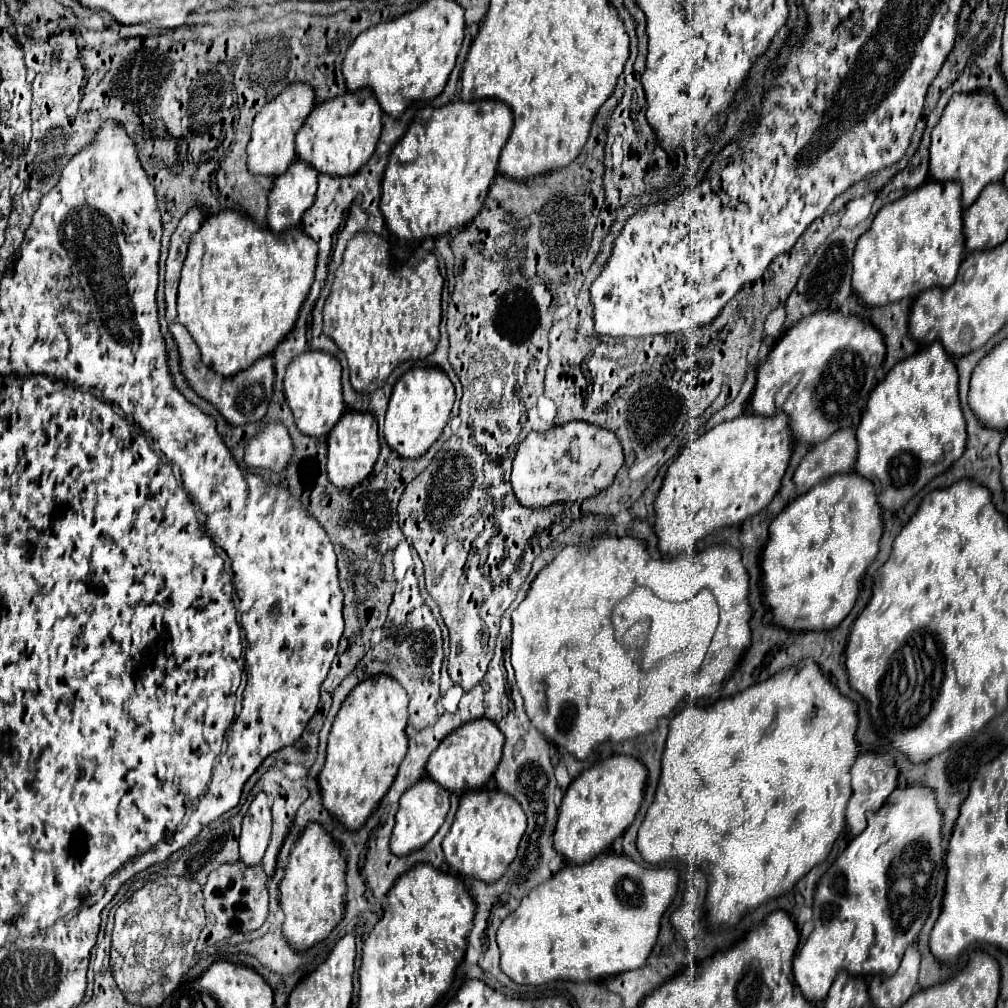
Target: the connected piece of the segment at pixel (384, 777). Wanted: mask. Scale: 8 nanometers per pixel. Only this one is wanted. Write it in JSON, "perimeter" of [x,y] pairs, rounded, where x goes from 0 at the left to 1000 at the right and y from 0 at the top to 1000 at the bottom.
{"perimeter":[[[369,671],[357,677],[333,708],[315,778],[321,802],[345,823],[359,821],[389,780],[395,760],[403,750],[403,716],[405,688],[387,671]]]}

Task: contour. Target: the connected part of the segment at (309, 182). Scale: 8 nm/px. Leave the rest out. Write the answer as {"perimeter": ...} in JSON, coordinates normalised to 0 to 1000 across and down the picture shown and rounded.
{"perimeter":[[[292,159],[290,165],[272,179],[268,188],[264,212],[266,226],[270,230],[280,230],[296,224],[302,208],[313,198],[313,185],[315,171],[300,159]]]}

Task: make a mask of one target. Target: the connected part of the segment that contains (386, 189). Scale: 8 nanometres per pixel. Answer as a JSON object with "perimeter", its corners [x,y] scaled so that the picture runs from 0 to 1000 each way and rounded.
{"perimeter":[[[472,99],[472,101],[448,101],[440,107],[421,107],[407,123],[401,137],[391,145],[381,179],[377,208],[383,226],[393,236],[393,260],[401,260],[409,252],[409,238],[433,236],[444,232],[448,226],[462,224],[476,210],[486,181],[492,175],[494,155],[508,129],[508,109],[496,99]]]}

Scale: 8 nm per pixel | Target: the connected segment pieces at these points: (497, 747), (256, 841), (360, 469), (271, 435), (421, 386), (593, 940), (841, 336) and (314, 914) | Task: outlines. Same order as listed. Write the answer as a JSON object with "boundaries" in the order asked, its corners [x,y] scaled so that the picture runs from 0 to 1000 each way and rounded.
{"boundaries":[[[[480,712],[468,714],[438,734],[438,738],[429,746],[423,764],[427,772],[433,778],[440,780],[440,784],[444,786],[474,784],[488,772],[492,760],[496,758],[498,740],[500,740],[500,728],[494,724],[490,716]]],[[[262,786],[254,788],[246,806],[240,813],[238,825],[238,853],[246,859],[254,859],[260,855],[262,845],[268,835],[268,821],[270,821],[270,806],[268,794]]],[[[345,407],[325,433],[325,474],[337,486],[355,482],[371,464],[377,450],[375,419],[367,409]]],[[[266,421],[254,435],[244,440],[242,458],[248,464],[280,468],[286,462],[290,448],[292,442],[286,427],[280,421]]],[[[409,365],[403,369],[393,379],[383,409],[381,435],[385,442],[399,454],[417,454],[423,450],[425,444],[438,433],[440,423],[446,417],[450,395],[450,383],[437,365]]],[[[599,845],[581,857],[563,857],[546,873],[530,881],[516,899],[498,913],[492,933],[496,938],[496,960],[512,976],[542,976],[550,972],[595,972],[639,958],[655,923],[655,911],[673,883],[669,861],[639,861],[619,847]]],[[[808,310],[802,315],[790,319],[762,351],[760,359],[752,361],[750,383],[744,393],[744,405],[752,413],[768,413],[770,389],[778,381],[782,381],[788,373],[792,373],[792,381],[788,383],[788,387],[782,391],[778,399],[778,411],[782,413],[786,433],[798,440],[817,438],[817,435],[823,435],[829,427],[837,427],[837,423],[841,425],[851,423],[861,393],[869,383],[869,367],[875,363],[875,359],[877,359],[877,335],[867,321],[853,317],[851,313],[845,312]]],[[[310,815],[288,845],[282,871],[278,875],[278,899],[284,907],[282,929],[288,938],[304,944],[312,937],[319,935],[341,909],[343,887],[343,853],[333,841],[329,831]]]]}

